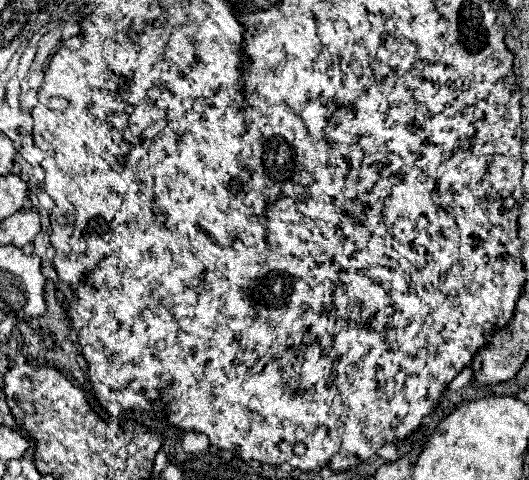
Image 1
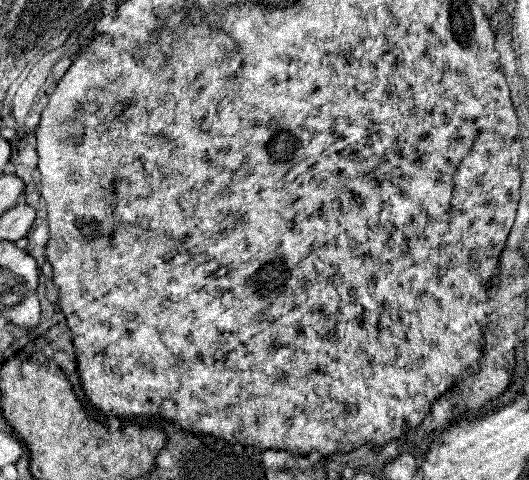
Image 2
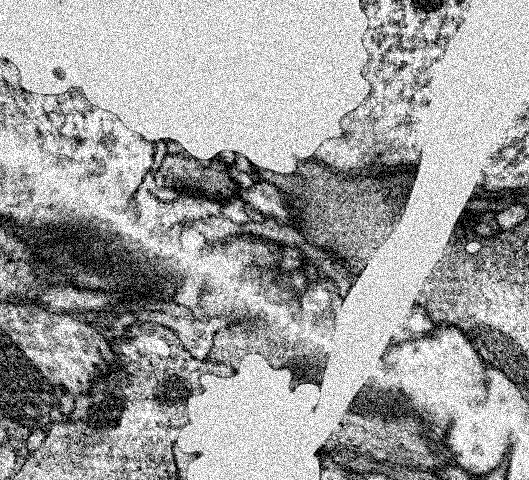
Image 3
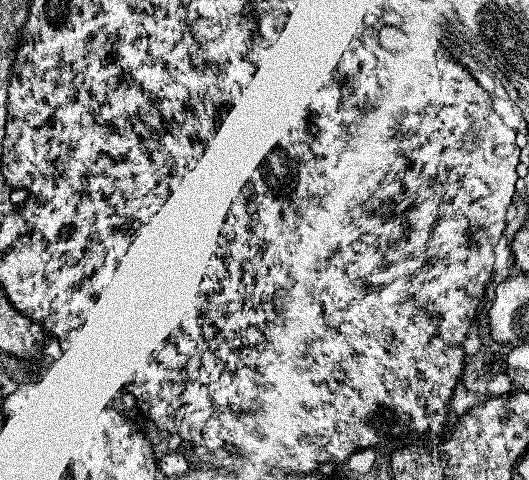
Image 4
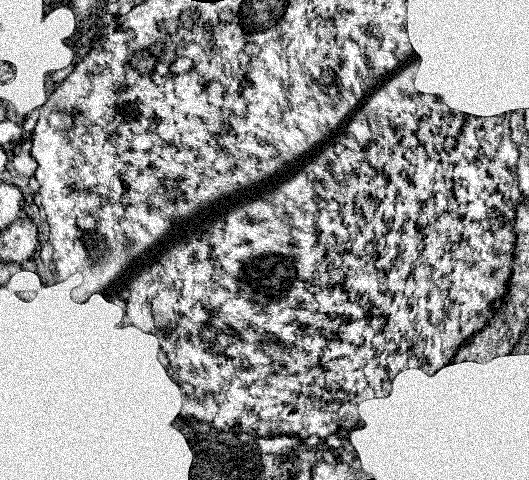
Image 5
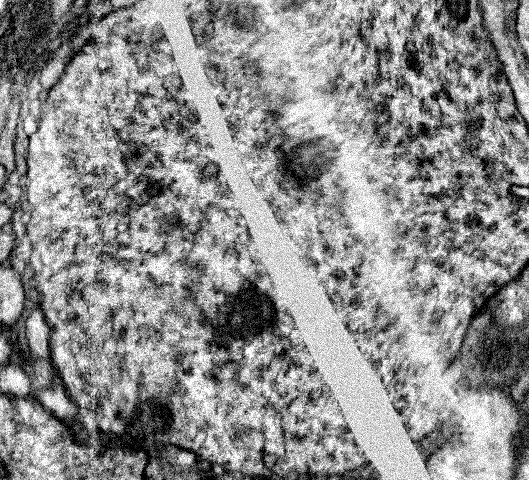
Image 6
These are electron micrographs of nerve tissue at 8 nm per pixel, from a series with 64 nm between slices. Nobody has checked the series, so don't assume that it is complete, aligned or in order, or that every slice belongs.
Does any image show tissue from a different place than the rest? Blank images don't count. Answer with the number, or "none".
3

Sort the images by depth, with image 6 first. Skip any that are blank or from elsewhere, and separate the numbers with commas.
6, 4, 1, 5, 2

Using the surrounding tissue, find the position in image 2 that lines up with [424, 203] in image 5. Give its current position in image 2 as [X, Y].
[414, 218]

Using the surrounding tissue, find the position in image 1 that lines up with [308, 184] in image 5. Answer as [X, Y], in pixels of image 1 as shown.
[288, 206]

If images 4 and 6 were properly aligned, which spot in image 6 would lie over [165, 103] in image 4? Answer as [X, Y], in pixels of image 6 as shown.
[368, 115]

